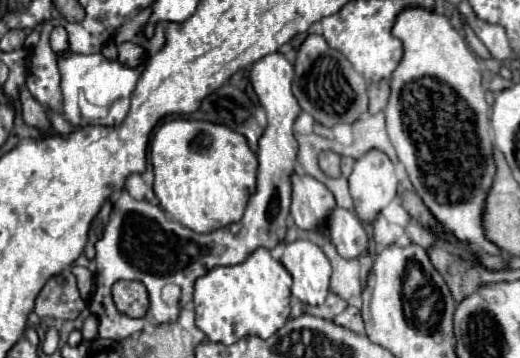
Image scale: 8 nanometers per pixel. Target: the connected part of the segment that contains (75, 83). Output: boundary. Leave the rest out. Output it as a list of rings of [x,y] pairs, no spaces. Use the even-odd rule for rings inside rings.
[[[56,26],[50,34],[50,48],[56,54],[58,64],[58,86],[61,87],[63,96],[62,114],[66,120],[74,126],[86,126],[86,124],[102,124],[102,126],[118,126],[124,116],[128,114],[130,106],[130,94],[134,92],[134,86],[138,82],[138,76],[142,72],[142,66],[138,68],[126,68],[120,62],[110,62],[102,54],[70,54],[62,56],[68,50],[68,34],[62,26]]]

